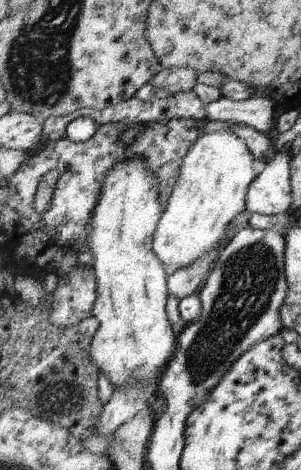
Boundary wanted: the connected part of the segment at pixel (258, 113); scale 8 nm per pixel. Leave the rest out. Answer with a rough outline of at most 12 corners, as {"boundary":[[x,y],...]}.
{"boundary":[[269,97],[219,98],[205,106],[209,120],[236,121],[263,135],[276,128]]}

